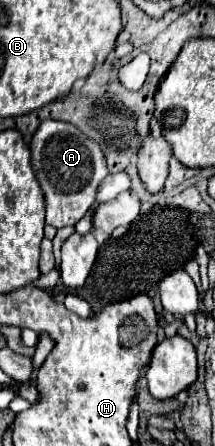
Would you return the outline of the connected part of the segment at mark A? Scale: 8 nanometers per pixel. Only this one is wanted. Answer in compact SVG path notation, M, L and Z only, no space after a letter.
M43 120L31 140L31 162L45 194L47 224L55 228L75 226L95 204L97 186L107 176L105 156L91 138L61 120Z

